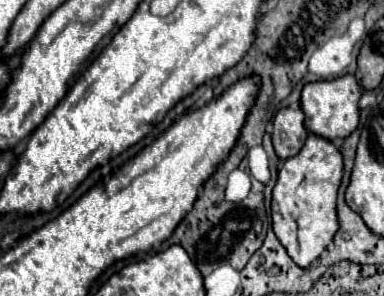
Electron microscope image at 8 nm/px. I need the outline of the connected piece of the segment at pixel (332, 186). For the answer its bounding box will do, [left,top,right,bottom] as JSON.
[272,135,342,267]

